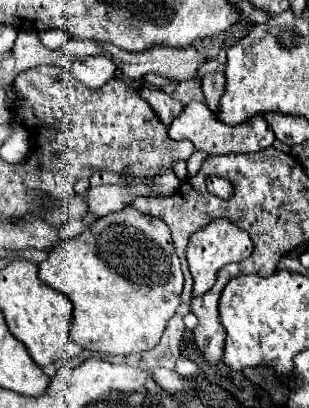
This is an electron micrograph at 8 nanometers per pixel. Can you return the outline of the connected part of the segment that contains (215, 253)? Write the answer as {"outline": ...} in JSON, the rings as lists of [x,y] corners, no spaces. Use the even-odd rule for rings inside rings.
{"outline":[[[226,218],[220,220],[212,220],[206,228],[198,230],[196,234],[192,234],[190,242],[188,242],[188,250],[186,250],[186,258],[188,258],[188,266],[190,266],[190,274],[194,278],[194,288],[192,294],[200,296],[204,294],[218,276],[218,270],[226,264],[232,262],[242,262],[244,258],[248,258],[252,254],[252,240],[248,236],[246,230],[238,228],[236,224],[232,224]]]}

